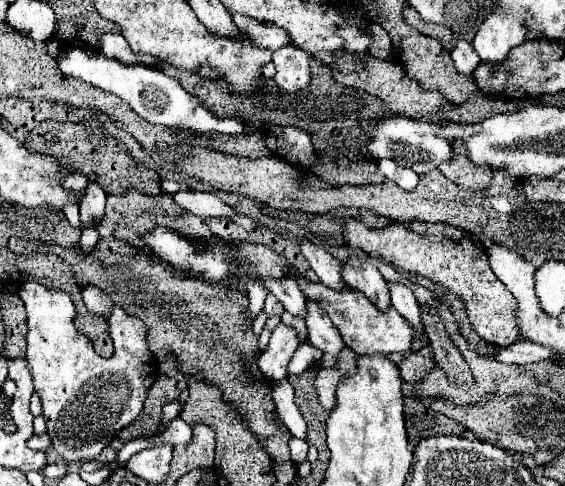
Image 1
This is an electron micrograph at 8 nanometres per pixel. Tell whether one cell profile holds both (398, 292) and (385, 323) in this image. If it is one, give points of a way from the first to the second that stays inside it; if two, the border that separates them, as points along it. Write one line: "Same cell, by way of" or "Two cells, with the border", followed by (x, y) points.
Two cells, with the border (392, 307), (394, 307), (399, 312), (399, 315), (402, 316), (402, 318), (406, 320), (406, 322), (414, 329), (415, 336), (413, 339), (412, 347)

